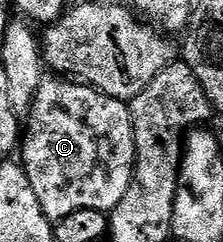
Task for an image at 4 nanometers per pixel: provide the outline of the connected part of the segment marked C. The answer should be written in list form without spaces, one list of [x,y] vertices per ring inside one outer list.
[[[69,77],[42,78],[37,100],[33,103],[23,131],[19,159],[27,173],[27,181],[31,181],[31,189],[35,189],[35,198],[49,220],[56,221],[71,213],[79,213],[79,209],[113,212],[119,201],[127,197],[127,189],[131,189],[133,170],[137,164],[135,129],[129,103],[107,97],[88,83],[74,81]]]

